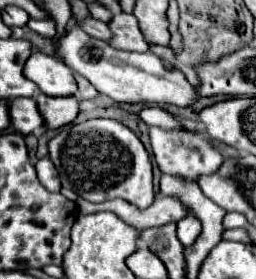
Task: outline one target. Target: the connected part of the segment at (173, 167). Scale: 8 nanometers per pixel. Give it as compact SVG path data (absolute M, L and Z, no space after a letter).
M151 126L149 134L151 134L151 146L153 146L153 154L157 158L157 164L159 164L161 172L165 172L165 174L179 174L187 180L197 180L201 174L217 172L217 166L221 166L221 162L223 162L221 152L213 146L213 142L201 130L197 130L197 132L187 130L187 128L163 130L159 126Z

